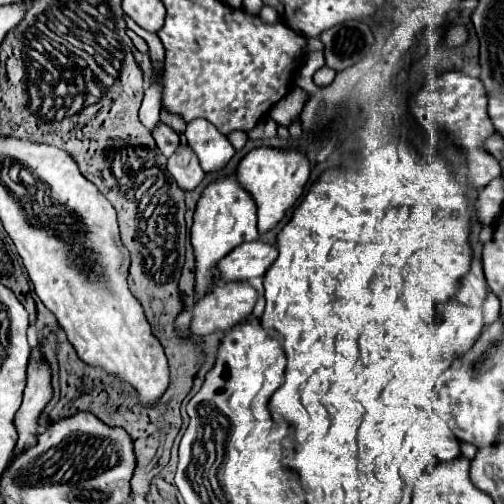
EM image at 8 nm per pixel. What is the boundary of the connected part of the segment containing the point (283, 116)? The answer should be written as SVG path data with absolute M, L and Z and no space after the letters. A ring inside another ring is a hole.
M295 89L295 91L287 93L279 103L275 103L273 109L269 111L269 115L281 125L289 125L301 113L303 103L305 103L305 91Z

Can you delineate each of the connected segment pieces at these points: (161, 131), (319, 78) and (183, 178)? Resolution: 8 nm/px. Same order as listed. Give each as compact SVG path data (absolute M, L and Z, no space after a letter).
M159 121L157 127L153 129L153 137L155 137L155 143L161 147L161 151L165 153L165 157L169 157L179 147L179 135L175 133L173 127L169 127L163 121Z
M323 65L321 69L317 69L317 73L313 75L313 81L317 85L329 85L333 79L335 79L335 71L331 67L327 67L327 65Z
M181 145L167 161L167 171L177 179L179 187L195 189L203 179L203 169L189 145Z

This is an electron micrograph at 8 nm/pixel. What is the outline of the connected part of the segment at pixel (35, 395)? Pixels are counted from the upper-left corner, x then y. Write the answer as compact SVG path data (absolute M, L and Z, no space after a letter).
M37 343L31 347L31 357L27 365L27 385L23 391L23 403L15 415L15 427L19 431L19 441L13 449L13 459L23 455L29 447L37 445L39 417L47 403L53 399L51 387L51 367L43 357L43 347Z

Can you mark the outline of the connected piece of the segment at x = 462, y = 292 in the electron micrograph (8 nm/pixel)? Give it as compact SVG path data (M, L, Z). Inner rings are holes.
M479 261L471 263L469 273L461 279L455 299L463 305L481 305L487 299L487 281L483 277L483 267Z

